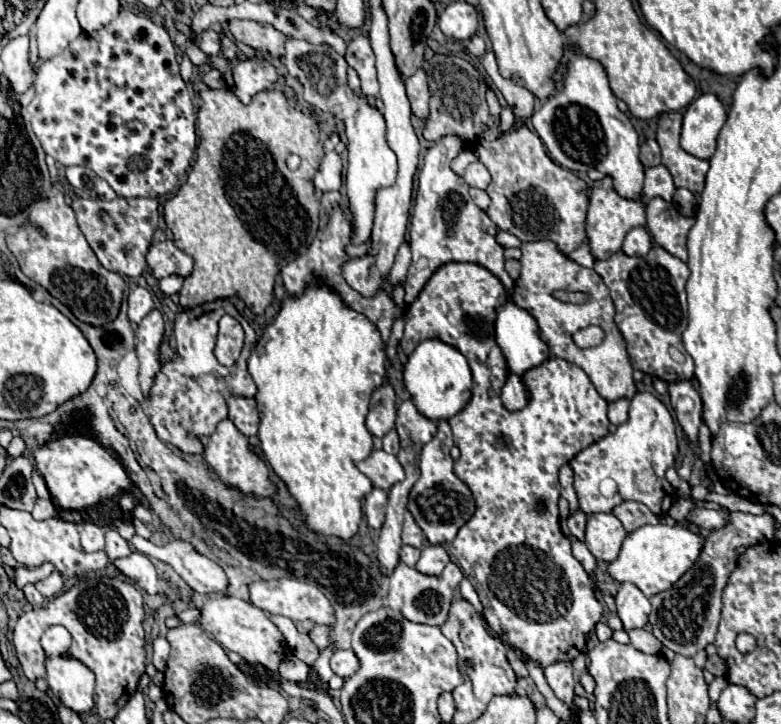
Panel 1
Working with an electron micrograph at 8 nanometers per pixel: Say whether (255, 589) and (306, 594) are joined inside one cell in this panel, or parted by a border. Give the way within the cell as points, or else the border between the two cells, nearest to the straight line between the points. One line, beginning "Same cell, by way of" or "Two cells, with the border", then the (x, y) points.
Same cell, by way of (280, 596)

